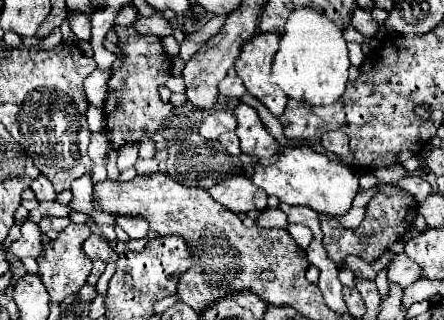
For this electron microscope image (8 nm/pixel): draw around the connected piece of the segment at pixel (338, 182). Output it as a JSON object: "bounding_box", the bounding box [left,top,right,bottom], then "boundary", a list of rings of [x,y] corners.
{"bounding_box":[252,147,358,215],"boundary":[[[284,147],[280,159],[274,165],[256,165],[252,175],[254,185],[262,187],[268,195],[288,205],[308,205],[318,213],[344,215],[352,207],[352,199],[358,193],[358,175],[352,167],[338,161],[330,161],[326,155],[316,153],[310,147]]]}

